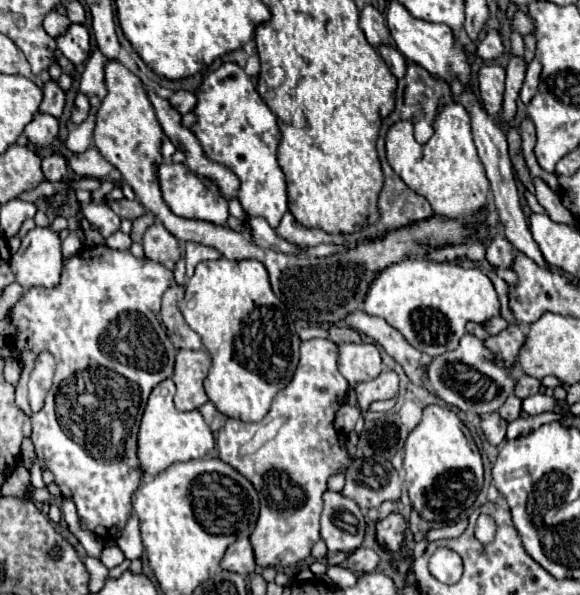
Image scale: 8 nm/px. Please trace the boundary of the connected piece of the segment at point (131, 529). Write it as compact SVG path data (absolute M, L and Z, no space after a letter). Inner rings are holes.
M132 512L120 538L116 540L118 546L122 548L122 552L126 554L128 560L142 560L142 554L144 554L144 548L140 544L140 528L138 528L138 516Z

